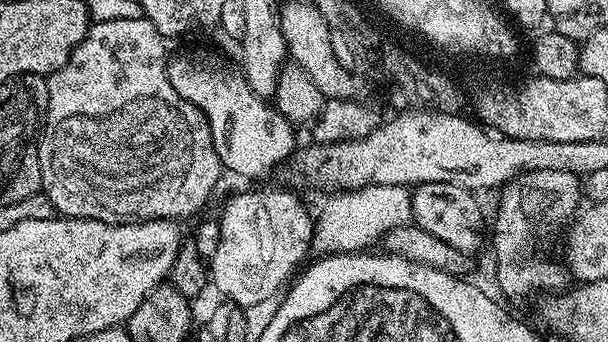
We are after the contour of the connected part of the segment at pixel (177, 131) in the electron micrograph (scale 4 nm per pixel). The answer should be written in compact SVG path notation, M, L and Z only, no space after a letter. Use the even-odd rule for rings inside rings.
M146 17L94 22L89 32L84 36L84 40L80 40L78 47L72 52L72 56L66 61L66 64L46 78L50 109L44 119L44 125L38 140L38 159L42 169L42 190L46 198L52 200L55 211L59 215L67 218L91 218L101 222L121 223L151 222L153 218L183 220L182 218L188 217L189 214L196 213L209 200L210 193L217 188L218 181L221 180L222 174L224 175L224 167L214 147L210 122L200 112L200 108L196 108L188 100L181 98L176 92L176 88L170 90L172 84L162 86L162 98L158 98L158 90L154 90L154 94L142 94L142 90L138 90L138 94L134 94L134 98L138 98L138 102L142 102L142 106L146 106L146 114L142 114L142 118L122 118L122 110L106 110L106 106L114 106L114 94L102 94L102 90L114 90L114 74L110 74L110 70L106 70L106 78L102 78L102 70L98 70L98 66L102 66L102 62L110 62L110 66L142 66L142 62L146 62L146 66L166 66L168 58L165 45L167 46L167 43L160 31ZM142 50L146 50L146 58L138 58L138 54L142 54ZM90 54L126 54L126 58L90 58Z

